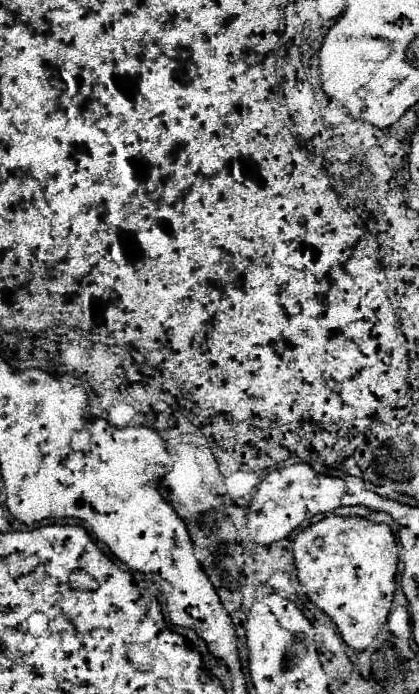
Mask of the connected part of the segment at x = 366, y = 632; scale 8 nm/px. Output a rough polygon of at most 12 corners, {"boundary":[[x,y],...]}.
{"boundary":[[329,515],[293,539],[303,593],[367,649],[397,589],[387,525]]}

